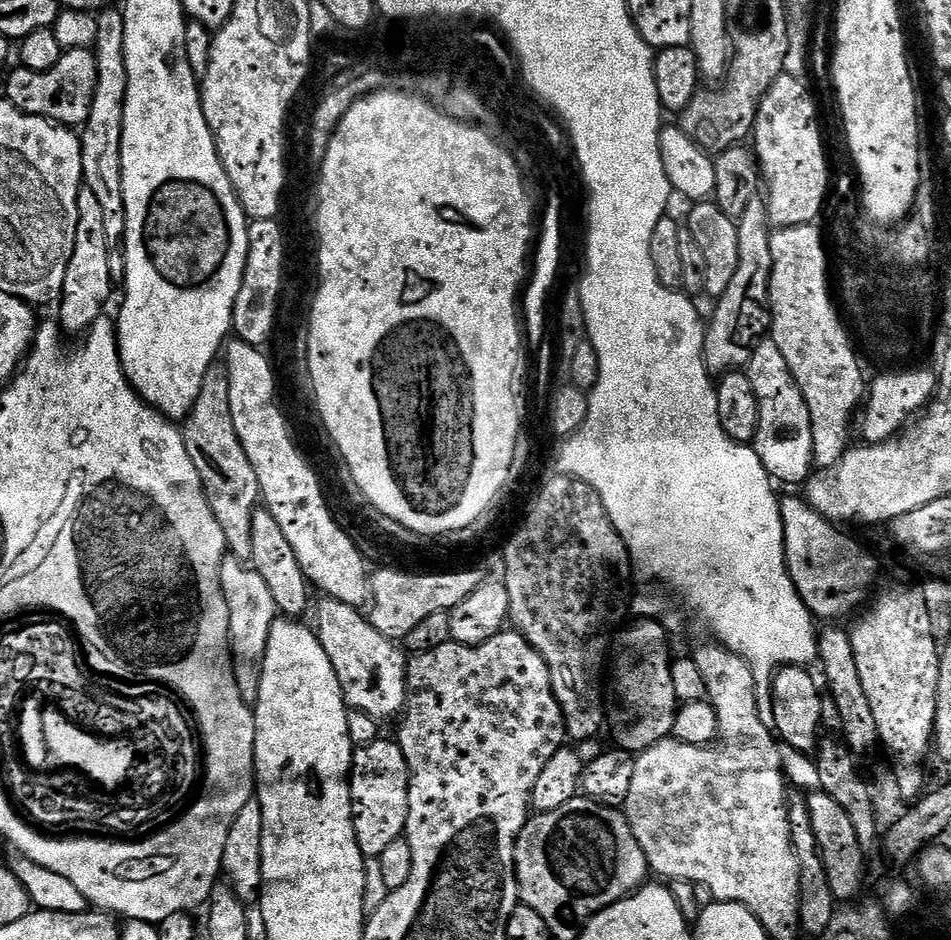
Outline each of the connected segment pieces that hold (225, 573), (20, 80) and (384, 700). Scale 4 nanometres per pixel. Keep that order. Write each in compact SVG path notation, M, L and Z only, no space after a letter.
M225 555L220 567L220 585L226 598L228 611L228 635L230 637L230 655L232 673L238 686L238 694L248 705L255 705L258 690L262 686L262 666L266 658L266 642L270 638L270 626L278 618L276 603L270 595L262 574L253 572L245 561L235 556Z
M70 48L54 66L45 72L23 66L8 76L6 99L26 114L41 116L56 124L83 126L90 118L90 106L94 102L94 90L98 82L98 62L92 48Z
M329 598L321 599L321 601L316 608L314 631L326 650L326 658L330 658L330 666L334 666L334 674L338 674L344 703L349 709L370 714L380 722L384 722L387 716L399 717L404 711L405 702L408 701L409 657L405 649L397 641L383 636L361 609L352 608L348 604Z

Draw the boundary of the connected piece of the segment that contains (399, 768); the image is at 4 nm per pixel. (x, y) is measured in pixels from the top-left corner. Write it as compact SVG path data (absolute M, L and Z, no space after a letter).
M384 739L359 745L352 754L352 821L366 858L379 858L390 842L401 839L408 817L408 763L399 743Z

